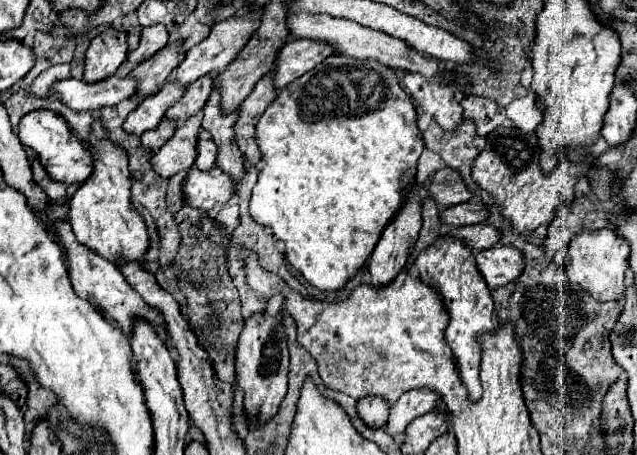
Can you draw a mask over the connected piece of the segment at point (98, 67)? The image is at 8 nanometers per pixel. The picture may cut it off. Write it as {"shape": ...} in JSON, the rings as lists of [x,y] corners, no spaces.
{"shape":[[[109,28],[105,30],[101,36],[93,38],[89,48],[87,48],[87,54],[85,54],[85,80],[89,80],[93,84],[93,80],[103,80],[103,78],[109,78],[117,72],[117,68],[125,62],[127,58],[127,36],[121,28]]]}

